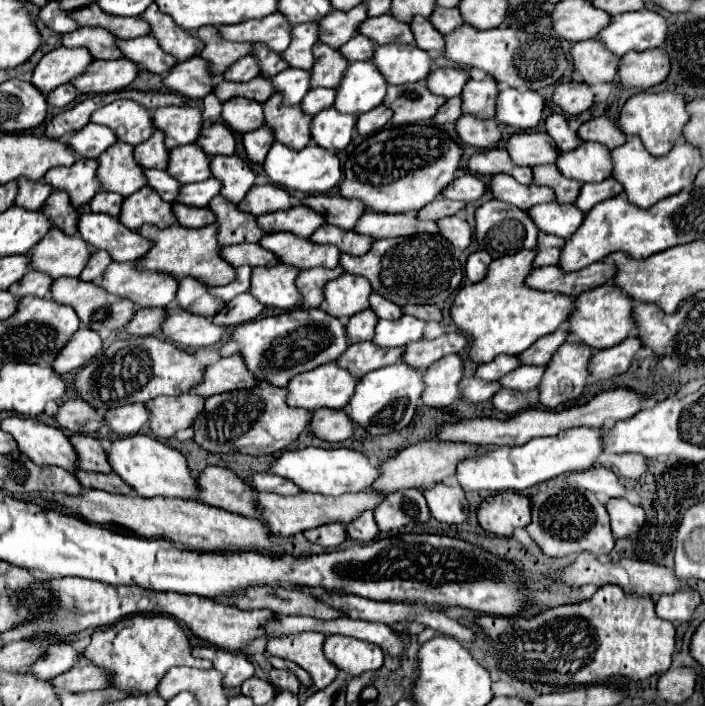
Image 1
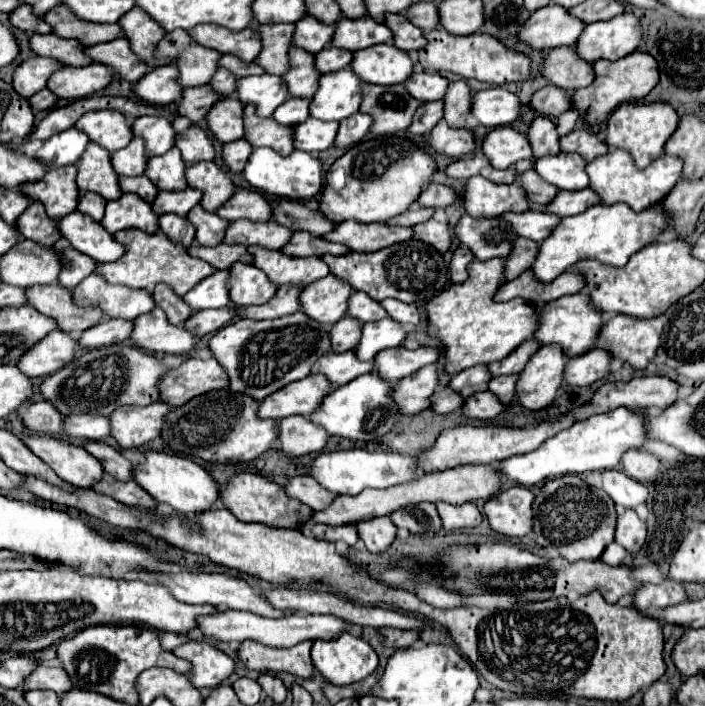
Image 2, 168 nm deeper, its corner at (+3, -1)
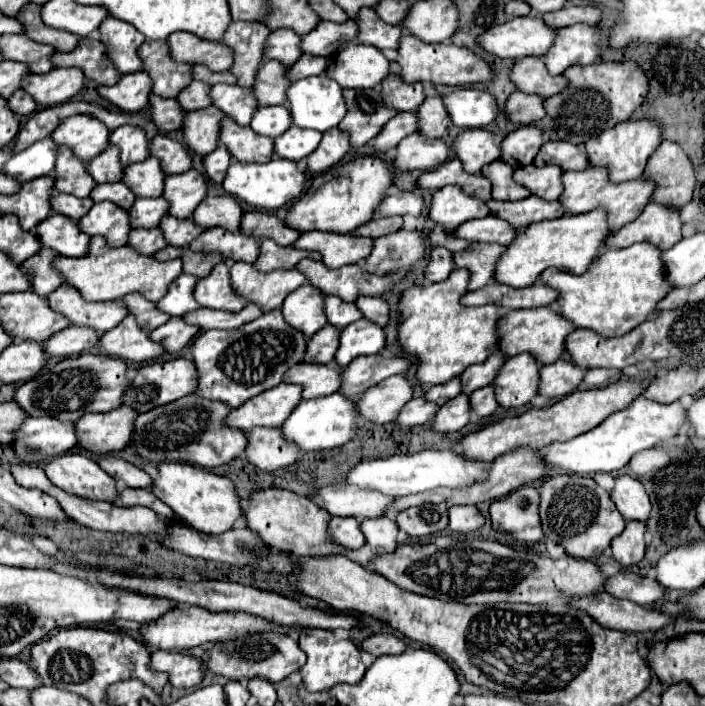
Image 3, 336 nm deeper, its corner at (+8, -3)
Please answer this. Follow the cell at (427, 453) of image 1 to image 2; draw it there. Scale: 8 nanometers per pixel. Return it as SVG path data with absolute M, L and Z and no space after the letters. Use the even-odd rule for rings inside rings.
M561 417L557 423L539 423L531 429L511 429L511 427L471 427L461 425L455 429L445 429L437 441L417 457L417 467L421 471L443 471L447 467L459 467L459 465L491 465L497 461L503 461L505 457L513 457L519 453L529 453L537 449L545 439L553 437L555 433L567 429L573 425L571 417Z

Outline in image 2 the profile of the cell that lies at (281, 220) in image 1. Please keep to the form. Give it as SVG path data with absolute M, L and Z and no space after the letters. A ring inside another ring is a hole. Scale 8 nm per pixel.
M233 221L225 233L225 243L237 243L237 245L263 245L267 249L281 249L293 231L277 221Z

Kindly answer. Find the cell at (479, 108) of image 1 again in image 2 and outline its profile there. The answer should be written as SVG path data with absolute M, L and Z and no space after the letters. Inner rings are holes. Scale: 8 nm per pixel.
M455 81L449 85L443 103L445 103L445 121L451 127L465 127L469 105L473 101L473 91L467 81Z

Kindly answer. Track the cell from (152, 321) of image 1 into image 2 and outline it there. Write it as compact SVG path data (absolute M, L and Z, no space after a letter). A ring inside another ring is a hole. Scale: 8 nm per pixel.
M105 319L97 323L95 327L81 333L79 343L83 347L103 347L113 343L123 343L129 339L129 333L133 331L133 321L117 321L117 319Z

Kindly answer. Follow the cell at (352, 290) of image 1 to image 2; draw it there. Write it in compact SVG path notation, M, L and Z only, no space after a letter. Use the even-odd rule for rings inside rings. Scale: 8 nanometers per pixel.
M327 275L303 289L301 307L319 323L337 323L345 315L351 293L353 287L347 281Z

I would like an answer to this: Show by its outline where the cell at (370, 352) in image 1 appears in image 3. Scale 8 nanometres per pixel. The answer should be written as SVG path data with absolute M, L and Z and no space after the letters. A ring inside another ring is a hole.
M298 363L284 375L284 383L302 385L302 399L314 399L332 395L340 387L340 369L330 369L328 365L308 365Z

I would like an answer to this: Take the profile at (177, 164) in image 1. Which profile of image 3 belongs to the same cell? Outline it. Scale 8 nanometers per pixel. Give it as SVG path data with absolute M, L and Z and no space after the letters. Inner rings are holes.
M148 157L146 161L128 165L124 169L122 181L136 197L160 197L164 189L164 177L166 175L160 169L160 161Z

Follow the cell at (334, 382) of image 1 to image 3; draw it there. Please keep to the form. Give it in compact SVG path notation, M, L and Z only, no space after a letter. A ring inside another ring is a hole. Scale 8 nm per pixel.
M280 383L280 387L272 387L272 391L264 391L264 395L248 399L244 407L232 409L226 417L226 427L234 427L244 433L252 427L280 427L300 399L300 385Z

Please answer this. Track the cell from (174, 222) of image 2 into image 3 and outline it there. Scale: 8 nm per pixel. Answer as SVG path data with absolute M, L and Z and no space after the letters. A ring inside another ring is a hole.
M158 227L154 229L132 229L132 235L128 239L128 245L142 255L154 255L156 251L164 249L168 243L162 237L162 231Z

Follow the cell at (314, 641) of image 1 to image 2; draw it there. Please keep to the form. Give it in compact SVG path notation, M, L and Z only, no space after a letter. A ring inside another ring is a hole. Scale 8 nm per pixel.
M243 641L239 649L239 659L257 671L271 671L271 673L291 673L301 679L309 679L313 675L313 661L311 661L311 645L313 641L297 643L289 649L261 645L259 641Z

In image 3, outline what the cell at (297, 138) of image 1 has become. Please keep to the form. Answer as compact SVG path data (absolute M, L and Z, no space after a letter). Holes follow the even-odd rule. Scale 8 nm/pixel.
M230 117L220 121L218 141L230 151L230 155L242 163L266 163L274 155L272 139L256 135L250 127L236 125Z

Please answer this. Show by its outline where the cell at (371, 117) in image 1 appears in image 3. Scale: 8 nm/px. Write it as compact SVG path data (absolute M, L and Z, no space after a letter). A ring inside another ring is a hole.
M334 127L332 131L324 133L320 147L316 147L312 155L308 155L308 169L312 173L326 173L334 165L338 165L348 151L350 151L348 135Z

